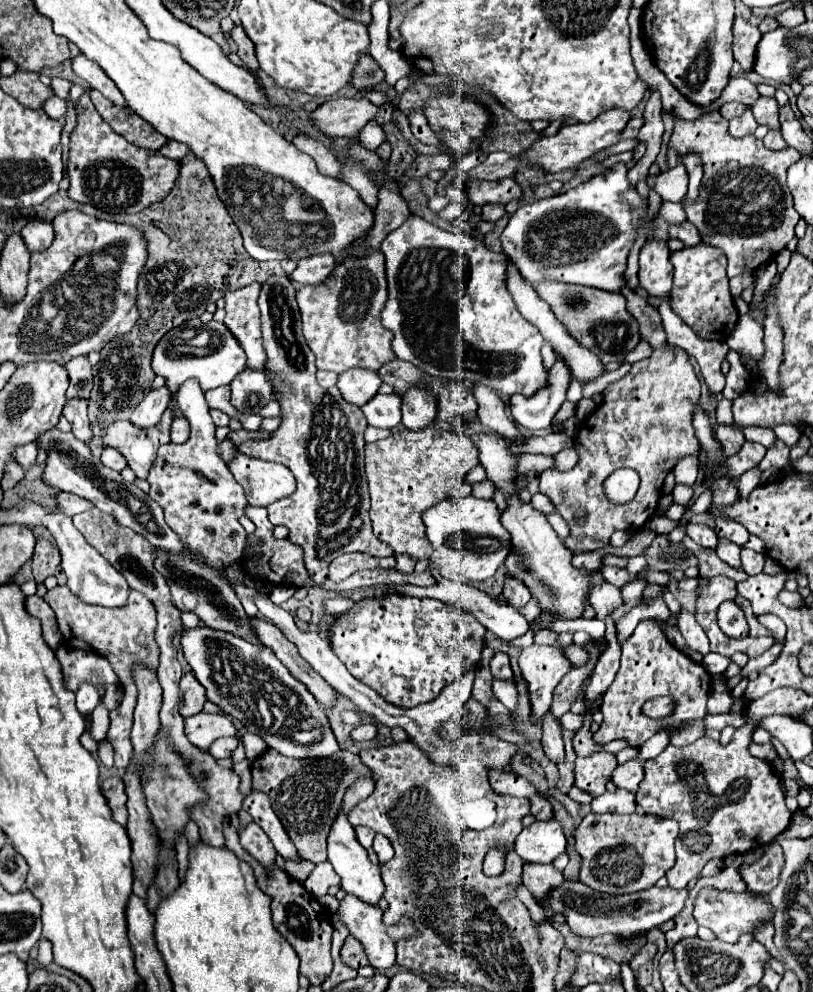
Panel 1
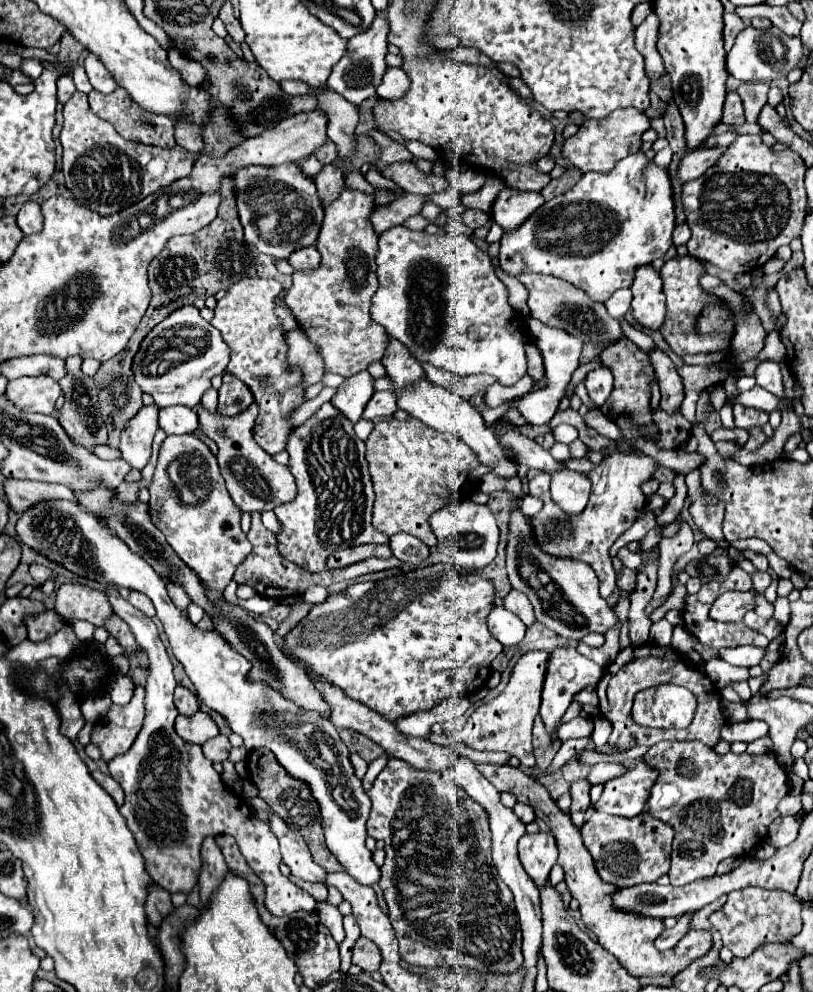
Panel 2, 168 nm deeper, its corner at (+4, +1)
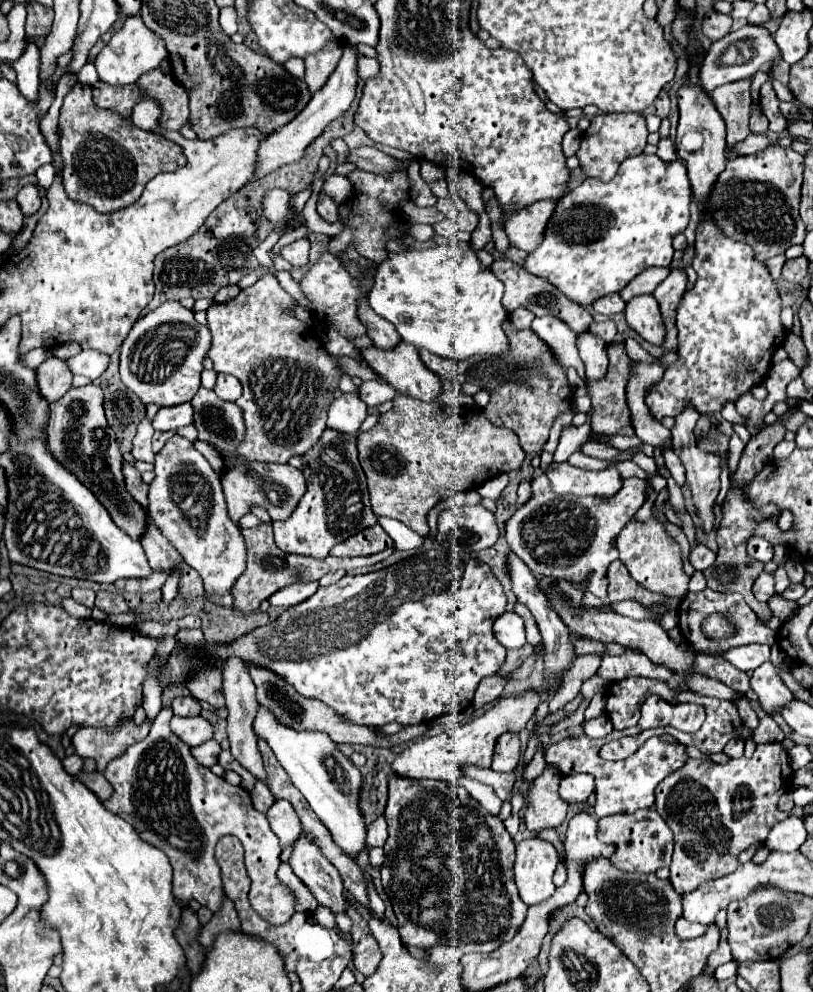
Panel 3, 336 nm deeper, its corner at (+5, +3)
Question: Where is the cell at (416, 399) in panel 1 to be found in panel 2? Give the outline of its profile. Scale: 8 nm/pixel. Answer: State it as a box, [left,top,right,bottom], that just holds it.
[381,337,425,389]

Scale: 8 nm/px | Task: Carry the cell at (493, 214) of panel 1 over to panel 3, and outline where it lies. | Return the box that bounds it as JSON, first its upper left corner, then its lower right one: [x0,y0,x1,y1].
[456,207,480,233]

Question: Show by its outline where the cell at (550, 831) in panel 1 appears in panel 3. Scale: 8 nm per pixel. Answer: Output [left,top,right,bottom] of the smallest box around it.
[514,837,558,905]

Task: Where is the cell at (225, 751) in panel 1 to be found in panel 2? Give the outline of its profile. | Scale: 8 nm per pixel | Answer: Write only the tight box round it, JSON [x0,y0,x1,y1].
[203,735,231,763]

